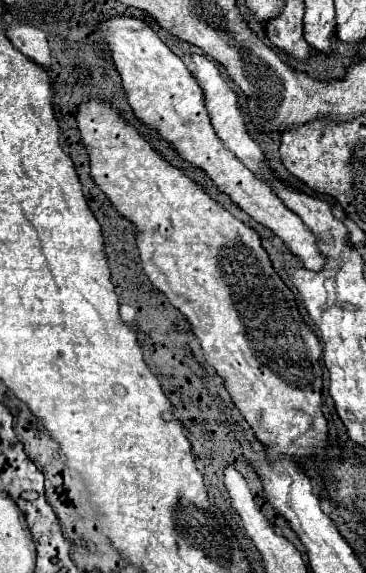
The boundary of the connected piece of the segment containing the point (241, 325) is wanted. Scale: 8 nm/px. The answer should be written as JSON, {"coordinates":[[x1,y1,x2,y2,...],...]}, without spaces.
{"coordinates":[[86,99,76,111,76,121,90,155,92,179,112,201,116,211,136,229,136,245,146,277,186,315,192,331,200,339,206,361,224,377,228,393,232,393,254,437,270,449,272,457,288,453,300,465,306,457,324,457,328,423,322,415,322,397,318,393,322,391,322,347,318,337,304,323,294,293,274,271,256,231,216,203,184,169,168,163,152,147,150,139,128,123,108,101]]}

